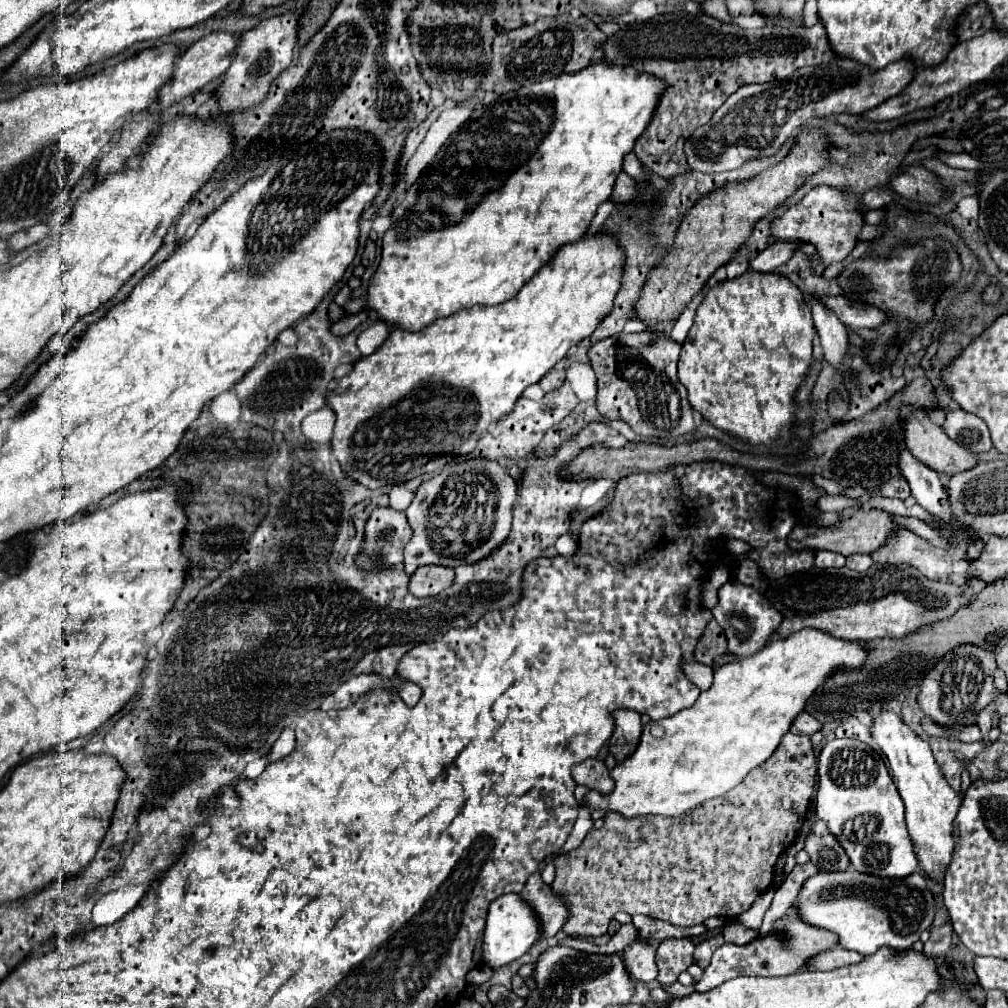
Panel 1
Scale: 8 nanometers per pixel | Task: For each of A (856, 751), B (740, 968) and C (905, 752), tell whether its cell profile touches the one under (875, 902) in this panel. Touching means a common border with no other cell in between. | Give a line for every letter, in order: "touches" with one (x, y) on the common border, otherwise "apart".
A: touches (880, 875)
B: touches (815, 926)
C: touches (923, 873)

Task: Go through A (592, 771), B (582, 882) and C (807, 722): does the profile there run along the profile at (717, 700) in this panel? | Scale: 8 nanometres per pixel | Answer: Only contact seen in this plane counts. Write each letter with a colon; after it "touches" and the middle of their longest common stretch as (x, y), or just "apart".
A: touches (607, 792)
B: touches (703, 802)
C: touches (794, 719)

